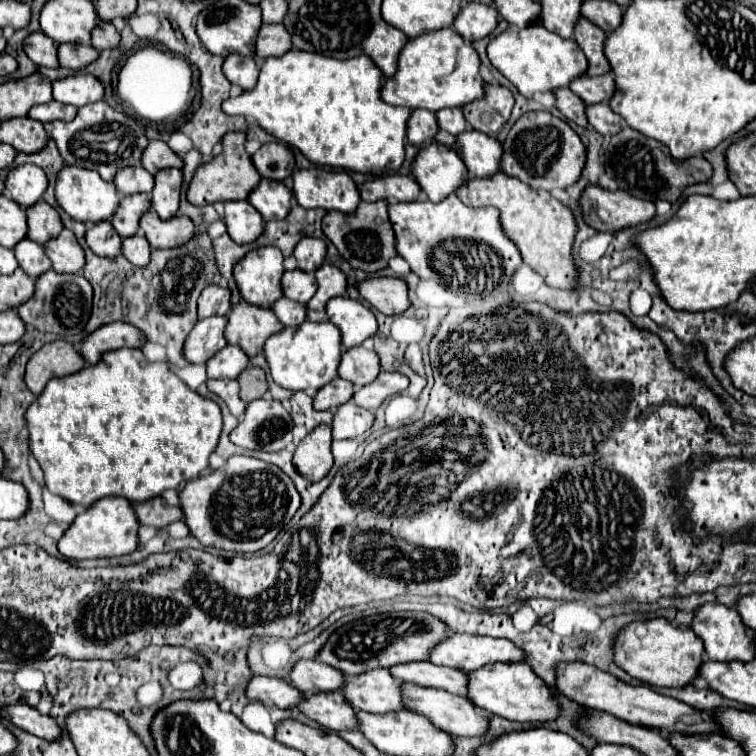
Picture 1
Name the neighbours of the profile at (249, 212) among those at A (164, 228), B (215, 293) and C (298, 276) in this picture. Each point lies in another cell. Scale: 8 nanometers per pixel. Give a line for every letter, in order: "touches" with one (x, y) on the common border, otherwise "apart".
A: apart
B: apart
C: apart

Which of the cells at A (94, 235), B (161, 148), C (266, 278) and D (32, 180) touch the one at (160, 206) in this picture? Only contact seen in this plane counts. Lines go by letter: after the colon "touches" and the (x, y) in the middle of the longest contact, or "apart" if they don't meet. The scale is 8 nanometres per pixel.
A: apart
B: touches (167, 167)
C: apart
D: apart

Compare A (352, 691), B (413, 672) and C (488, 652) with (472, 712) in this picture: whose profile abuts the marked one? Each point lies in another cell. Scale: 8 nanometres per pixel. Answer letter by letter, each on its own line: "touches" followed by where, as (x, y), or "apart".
A: touches (401, 695)
B: touches (434, 688)
C: apart

